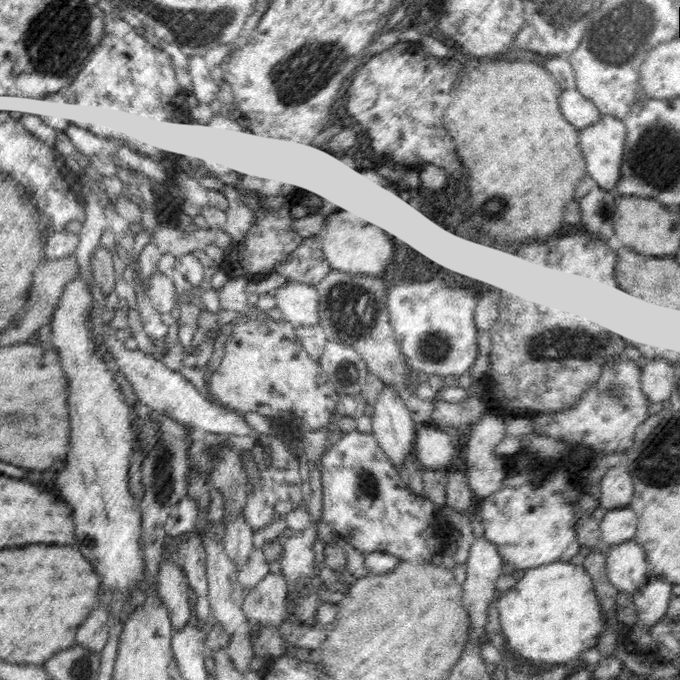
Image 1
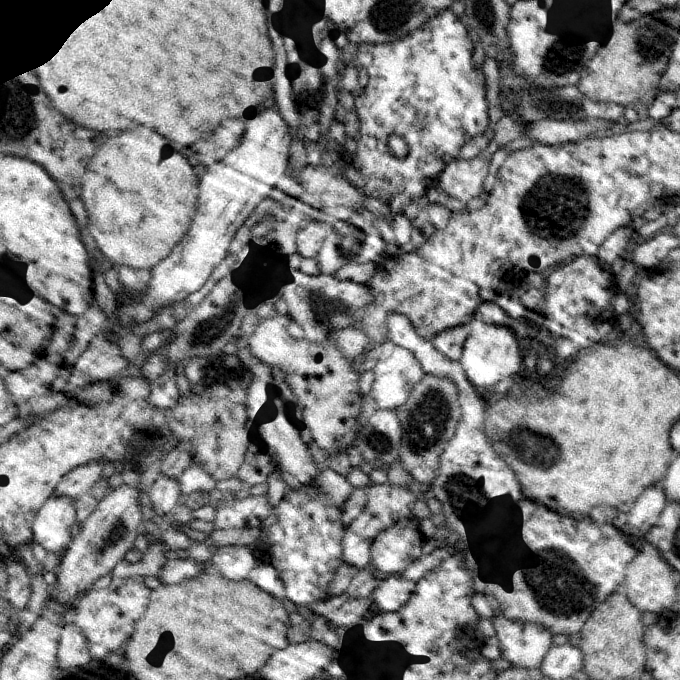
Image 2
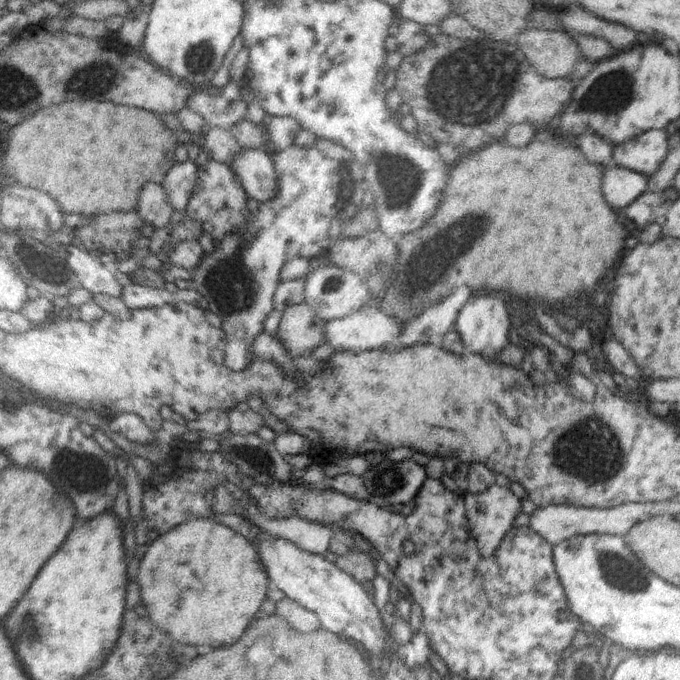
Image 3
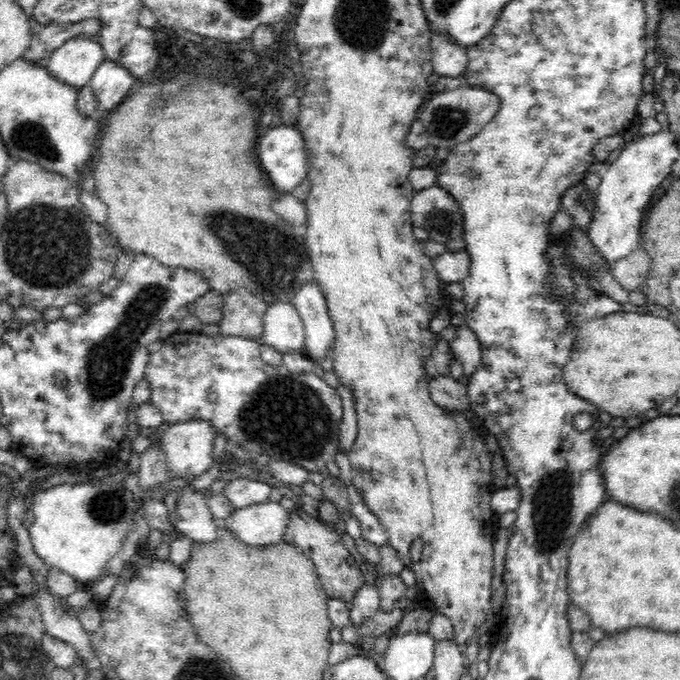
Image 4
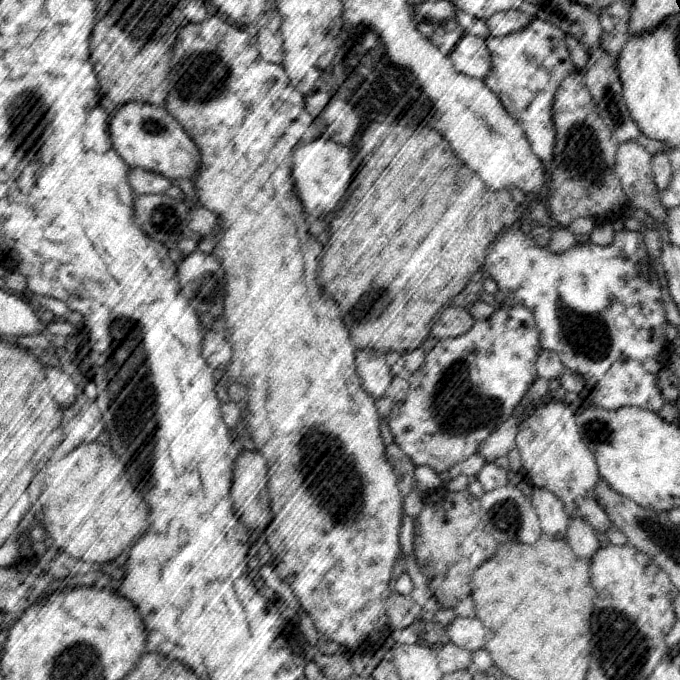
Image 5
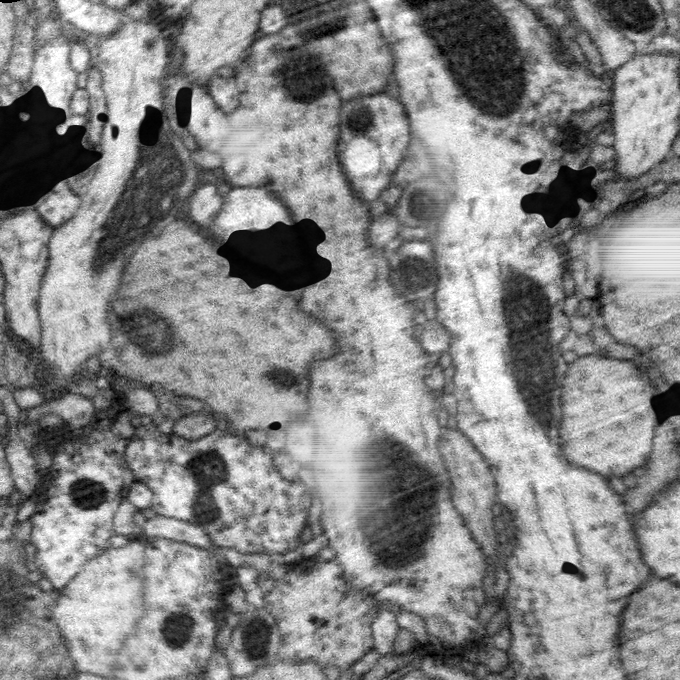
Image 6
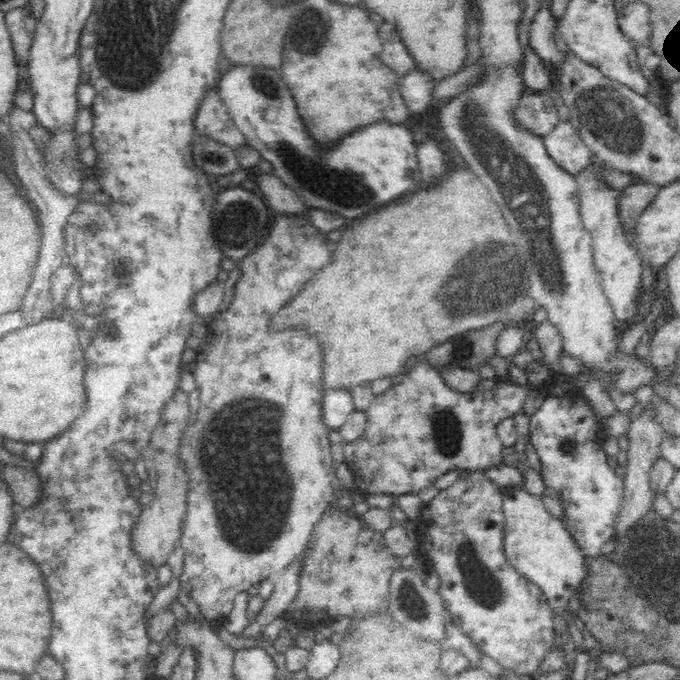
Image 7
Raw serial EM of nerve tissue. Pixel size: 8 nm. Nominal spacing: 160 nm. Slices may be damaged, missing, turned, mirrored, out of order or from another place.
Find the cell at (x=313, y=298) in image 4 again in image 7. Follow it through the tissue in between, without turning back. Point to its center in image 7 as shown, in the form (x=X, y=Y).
(x=339, y=405)

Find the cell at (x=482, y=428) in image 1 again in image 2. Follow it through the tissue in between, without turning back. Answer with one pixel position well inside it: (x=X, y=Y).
(x=391, y=593)

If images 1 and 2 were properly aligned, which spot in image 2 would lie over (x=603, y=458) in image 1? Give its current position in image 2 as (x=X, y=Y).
(x=479, y=670)

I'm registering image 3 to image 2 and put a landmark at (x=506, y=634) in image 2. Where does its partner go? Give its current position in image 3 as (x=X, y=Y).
(x=388, y=49)

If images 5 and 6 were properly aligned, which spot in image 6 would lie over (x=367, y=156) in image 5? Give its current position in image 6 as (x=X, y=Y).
(x=202, y=238)

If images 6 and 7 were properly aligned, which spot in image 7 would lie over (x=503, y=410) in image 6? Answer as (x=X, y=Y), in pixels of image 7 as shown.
(x=137, y=376)

